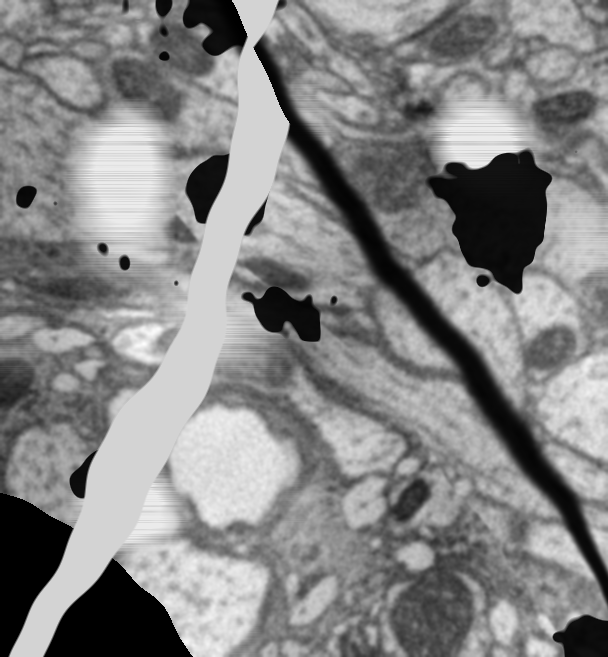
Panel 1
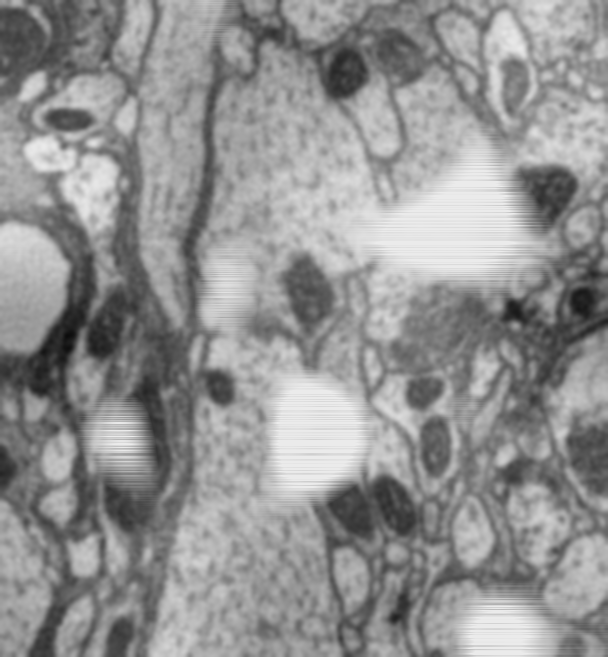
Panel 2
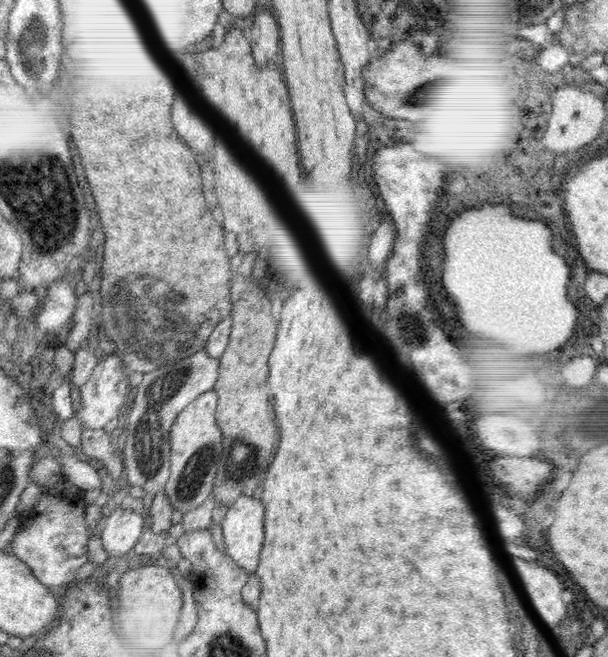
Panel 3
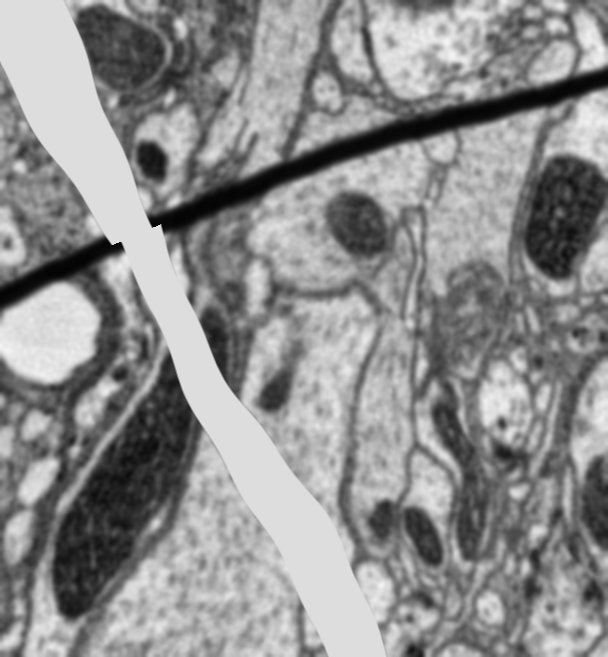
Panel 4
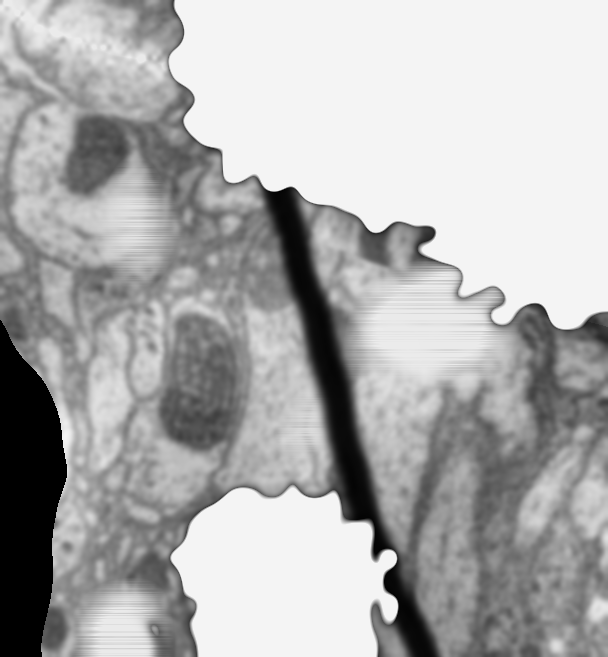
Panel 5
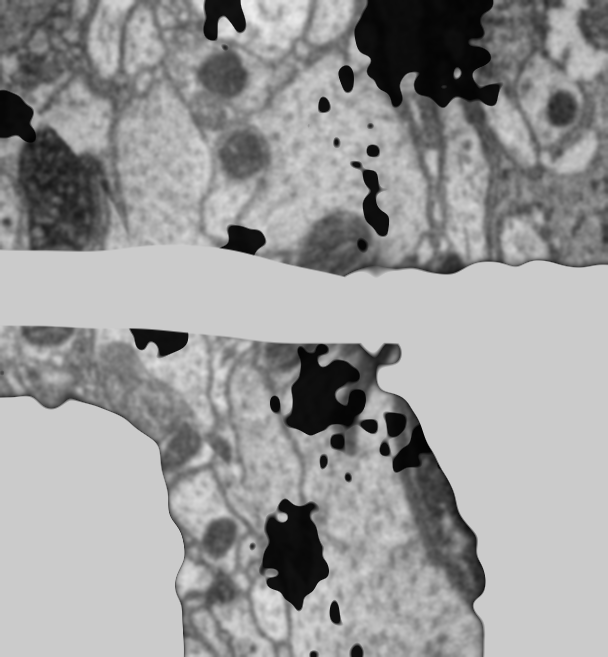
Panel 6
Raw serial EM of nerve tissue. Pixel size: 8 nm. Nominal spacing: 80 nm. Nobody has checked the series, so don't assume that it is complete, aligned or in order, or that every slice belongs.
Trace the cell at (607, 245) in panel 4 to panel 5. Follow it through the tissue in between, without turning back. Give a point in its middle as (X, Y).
(147, 335)

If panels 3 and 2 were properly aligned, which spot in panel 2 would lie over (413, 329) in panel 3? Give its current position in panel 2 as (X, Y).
(98, 339)

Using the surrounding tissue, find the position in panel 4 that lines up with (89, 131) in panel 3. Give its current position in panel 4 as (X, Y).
(520, 150)

